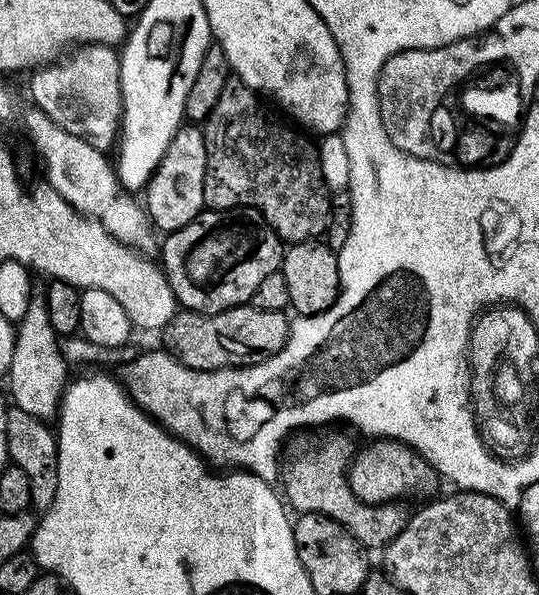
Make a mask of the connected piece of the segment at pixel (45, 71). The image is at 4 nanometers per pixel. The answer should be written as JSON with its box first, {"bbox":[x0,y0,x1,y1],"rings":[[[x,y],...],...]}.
{"bbox":[31,44,122,150],"rings":[[[86,44],[69,51],[59,62],[41,66],[31,73],[32,101],[62,130],[90,142],[101,150],[117,143],[120,134],[122,94],[120,57],[117,49],[106,44]]]}

